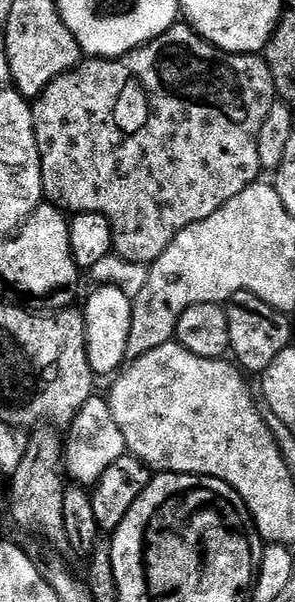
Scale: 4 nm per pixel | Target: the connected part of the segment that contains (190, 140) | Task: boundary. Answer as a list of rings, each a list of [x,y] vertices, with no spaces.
[[[176,26],[167,31],[166,36],[158,36],[135,48],[129,54],[118,56],[115,60],[100,60],[87,58],[72,68],[71,71],[61,74],[39,96],[34,97],[31,104],[31,113],[35,123],[35,137],[39,143],[39,157],[43,171],[43,195],[55,207],[66,210],[71,214],[96,212],[104,215],[112,226],[114,236],[114,251],[121,259],[129,263],[155,263],[160,254],[173,242],[173,238],[190,224],[201,222],[209,218],[209,214],[217,214],[229,198],[237,198],[241,190],[260,179],[261,167],[258,158],[258,134],[270,107],[277,101],[274,80],[270,74],[270,67],[266,59],[259,54],[211,54],[202,56],[195,48],[187,45],[187,39],[193,36],[192,29],[187,26]]]

